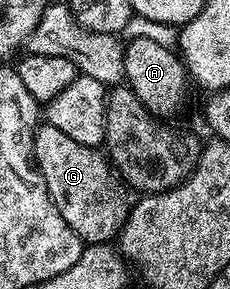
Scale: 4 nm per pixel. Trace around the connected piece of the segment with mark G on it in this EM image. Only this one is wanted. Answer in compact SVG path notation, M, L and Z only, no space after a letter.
M43 122L35 129L31 154L53 206L57 206L61 218L65 218L67 225L78 234L84 245L114 241L127 218L129 208L111 189L112 169L104 153L89 146L81 146L81 142L73 142L73 138L61 134L57 126Z

